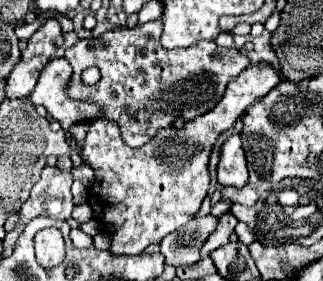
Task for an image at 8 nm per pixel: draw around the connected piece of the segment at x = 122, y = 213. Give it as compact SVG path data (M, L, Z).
M250 66L228 84L222 100L210 112L186 122L182 128L168 126L160 130L142 148L126 146L116 122L106 118L92 120L84 140L82 160L94 170L96 180L88 190L86 202L102 232L110 236L110 254L142 254L148 244L160 242L166 234L196 216L210 186L208 160L214 142L236 124L248 106L266 96L278 80L272 66Z

